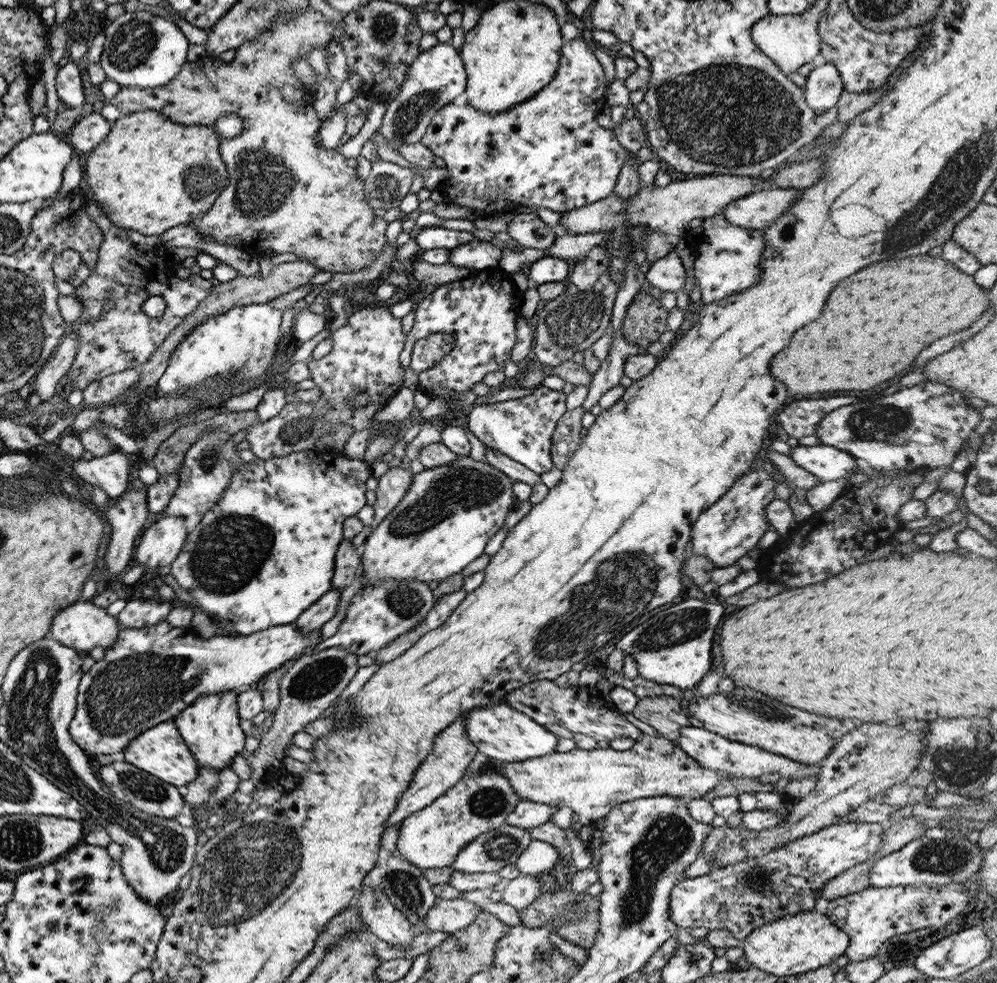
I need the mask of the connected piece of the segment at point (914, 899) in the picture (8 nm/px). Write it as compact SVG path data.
M978 873L965 884L948 886L890 886L868 888L858 893L845 895L828 902L826 916L840 930L849 936L849 945L845 955L849 962L862 962L874 957L878 949L889 938L923 928L948 924L958 914L968 911L972 897L980 892L977 884Z

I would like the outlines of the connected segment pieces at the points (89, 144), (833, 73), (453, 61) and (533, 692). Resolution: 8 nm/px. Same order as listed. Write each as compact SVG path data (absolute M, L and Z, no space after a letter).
M91 113L80 118L70 132L70 145L82 153L91 152L108 134L113 126L101 113Z
M826 63L822 66L814 67L808 76L806 76L805 101L807 105L822 112L829 112L840 98L844 89L844 84L838 68L832 63Z
M439 42L436 46L421 51L408 67L398 94L386 105L382 127L379 129L386 144L398 151L403 145L421 143L436 112L465 92L466 83L467 72L462 57L450 42Z
M537 681L521 688L512 690L505 695L504 703L515 708L518 712L523 712L532 717L538 724L558 724L568 728L570 732L576 734L586 734L596 742L610 742L611 737L625 736L637 742L642 732L638 727L630 723L621 713L615 712L604 702L602 694L593 688L582 686L572 686L570 688L560 688L554 681Z

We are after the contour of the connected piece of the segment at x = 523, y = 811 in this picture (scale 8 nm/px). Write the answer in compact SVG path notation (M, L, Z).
M520 800L514 808L514 812L506 818L506 824L514 825L523 829L536 828L552 820L552 816L558 812L556 805L536 803Z

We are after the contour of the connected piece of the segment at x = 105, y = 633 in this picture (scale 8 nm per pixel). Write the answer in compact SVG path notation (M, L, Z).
M80 600L73 606L61 609L54 618L51 638L63 646L76 649L81 654L90 654L94 648L110 649L116 642L122 628L114 617L106 613L106 609L95 606L92 600Z

